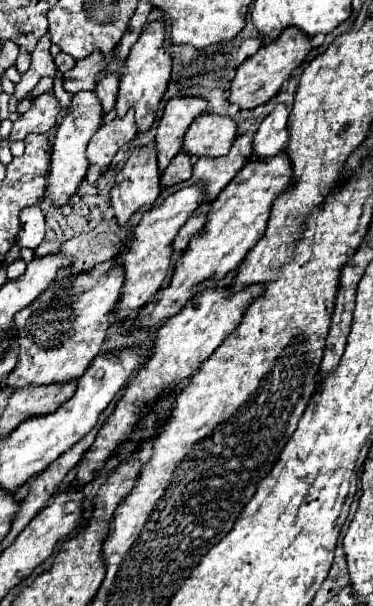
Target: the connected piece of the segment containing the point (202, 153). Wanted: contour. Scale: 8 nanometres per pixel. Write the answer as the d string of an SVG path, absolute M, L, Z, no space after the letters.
M216 113L196 117L184 137L182 151L190 157L220 157L230 151L236 137L236 121Z

